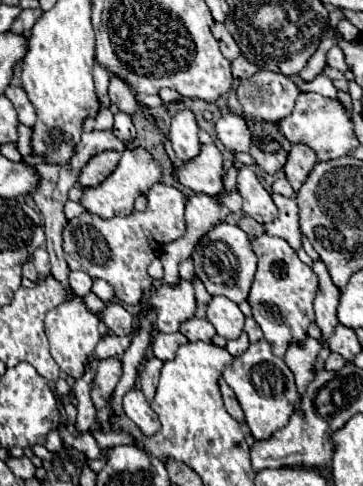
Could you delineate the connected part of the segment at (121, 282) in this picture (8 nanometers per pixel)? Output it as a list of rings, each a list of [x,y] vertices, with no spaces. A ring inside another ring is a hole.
[[[154,184],[148,192],[148,205],[144,212],[134,210],[124,217],[104,220],[94,215],[98,226],[71,226],[63,231],[63,250],[70,270],[84,270],[92,280],[102,278],[112,288],[116,298],[122,304],[138,306],[144,298],[144,292],[150,290],[152,278],[148,274],[148,264],[160,256],[164,244],[174,242],[186,234],[184,206],[186,196],[166,184]]]

